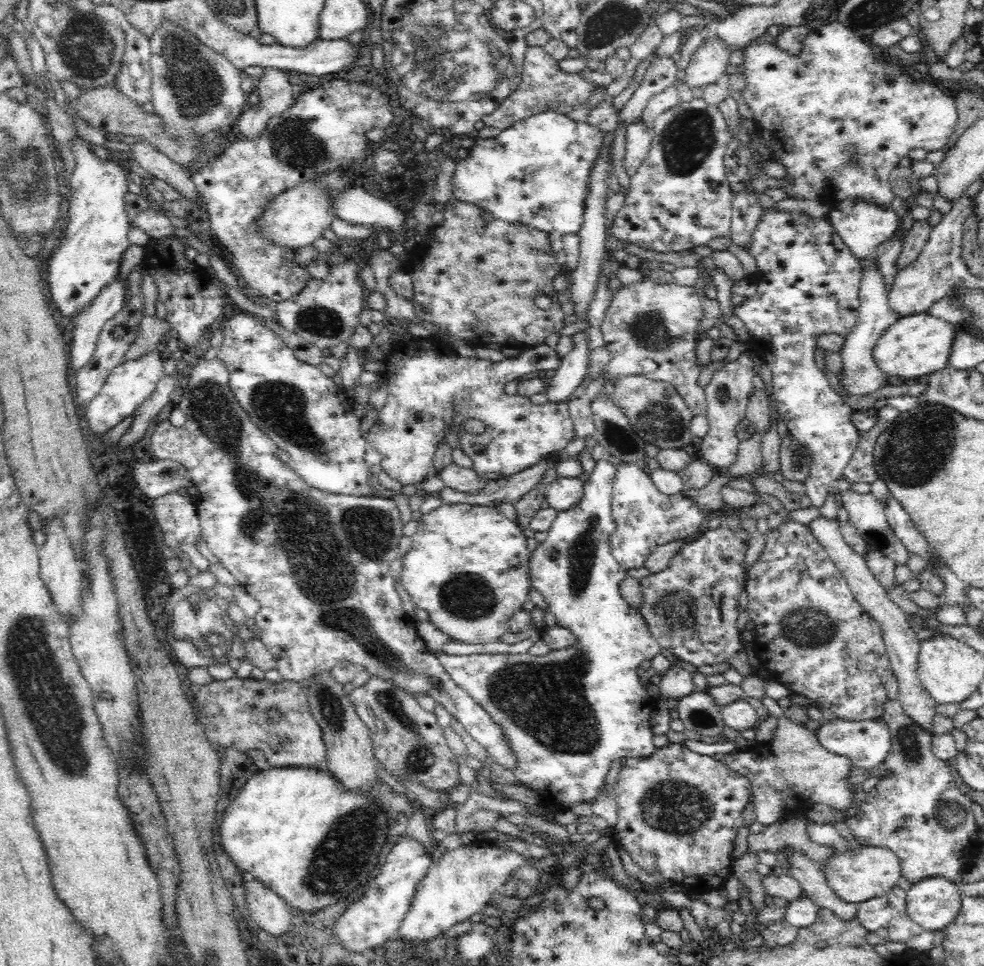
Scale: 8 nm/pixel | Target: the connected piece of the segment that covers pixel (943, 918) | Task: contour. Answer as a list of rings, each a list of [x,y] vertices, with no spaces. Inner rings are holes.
[[[940,876],[928,877],[907,890],[906,914],[923,930],[942,930],[957,916],[962,906],[958,883]]]

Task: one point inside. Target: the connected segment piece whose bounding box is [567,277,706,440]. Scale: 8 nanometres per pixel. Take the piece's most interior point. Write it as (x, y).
(650, 329)

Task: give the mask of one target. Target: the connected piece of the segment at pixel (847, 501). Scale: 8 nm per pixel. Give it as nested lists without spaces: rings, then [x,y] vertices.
[[[842,491],[837,494],[838,504],[848,511],[849,522],[866,539],[872,550],[879,550],[896,565],[906,565],[908,555],[904,543],[894,534],[889,525],[884,504],[872,493],[860,494]]]

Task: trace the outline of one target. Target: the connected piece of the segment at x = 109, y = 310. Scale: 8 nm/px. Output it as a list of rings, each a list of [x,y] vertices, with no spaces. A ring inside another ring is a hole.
[[[115,279],[104,287],[94,302],[80,312],[73,329],[71,344],[68,345],[71,376],[86,366],[94,356],[98,336],[106,322],[118,314],[124,305],[125,286]]]

